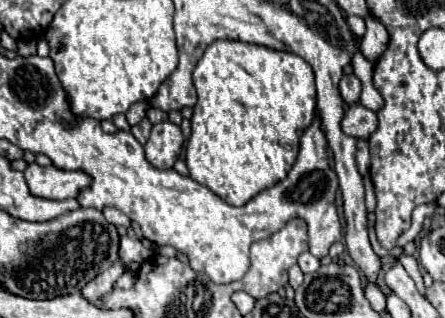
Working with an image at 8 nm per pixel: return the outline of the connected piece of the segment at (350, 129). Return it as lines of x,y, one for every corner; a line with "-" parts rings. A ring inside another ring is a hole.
352,104
342,118
342,130
354,138
370,138
370,134
376,128
378,128
376,114
364,108
362,104

